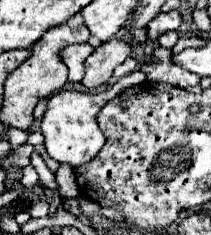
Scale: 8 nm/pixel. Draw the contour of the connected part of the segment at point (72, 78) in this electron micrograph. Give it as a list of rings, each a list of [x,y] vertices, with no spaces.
[[[70,44],[70,46],[66,46],[64,50],[62,50],[62,60],[64,60],[64,64],[68,66],[68,70],[70,70],[70,74],[68,74],[68,82],[70,84],[74,84],[74,82],[80,82],[82,78],[84,78],[84,70],[86,70],[86,66],[84,66],[84,62],[86,62],[86,58],[92,54],[92,46],[90,44]]]

